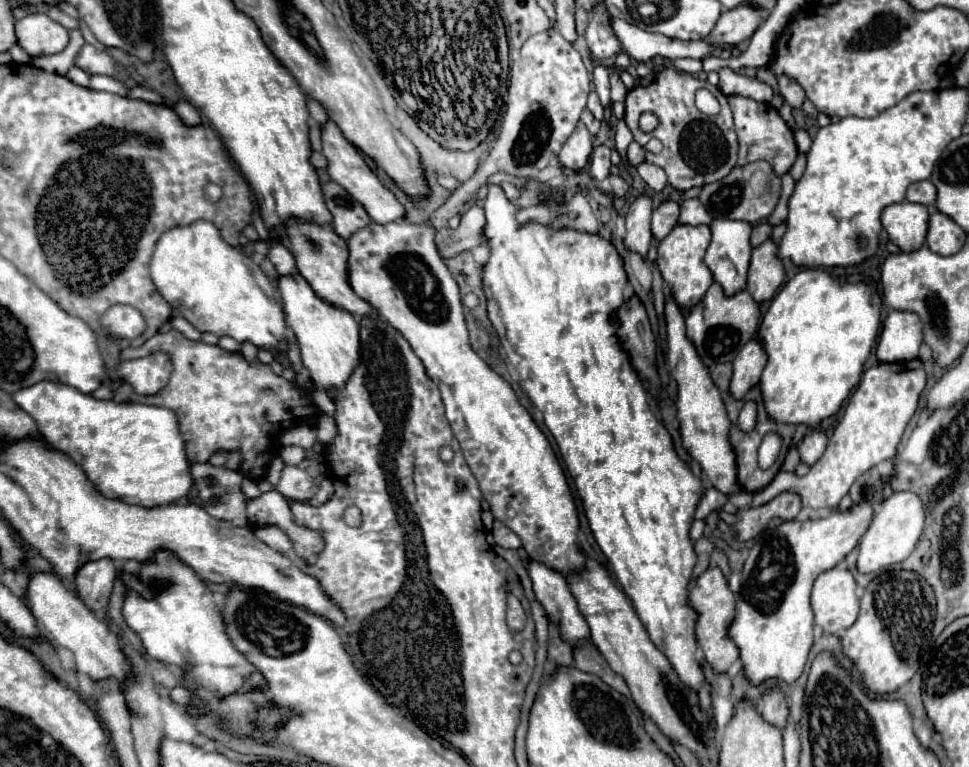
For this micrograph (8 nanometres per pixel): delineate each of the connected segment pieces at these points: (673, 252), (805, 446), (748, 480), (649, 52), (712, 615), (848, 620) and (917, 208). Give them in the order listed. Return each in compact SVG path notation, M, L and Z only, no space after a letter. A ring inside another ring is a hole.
M677 224L671 230L671 234L667 234L667 238L663 238L659 242L657 268L659 268L665 284L669 286L673 300L683 310L691 310L703 298L705 290L713 284L713 276L703 262L703 254L709 246L709 240L711 240L709 226L681 226L681 224Z
M813 430L813 432L807 432L805 438L801 440L799 444L799 456L801 456L801 462L803 464L815 464L821 456L823 456L823 450L827 446L827 436L823 430Z
M753 386L753 388L747 392L747 396L745 396L743 400L733 400L733 398L729 396L729 398L725 400L725 406L727 406L727 412L729 412L729 420L731 420L731 444L733 444L733 450L735 450L735 454L737 454L737 480L739 480L739 486L741 486L743 490L747 490L747 492L759 492L759 490L763 490L763 488L773 480L773 476L779 472L779 468L781 468L781 464L783 464L783 458L785 458L785 454L787 454L787 450L789 450L789 442L791 442L791 436L793 436L793 432L795 432L795 426L775 424L773 420L769 420L767 412L765 412L765 408L763 408L763 400L761 400L761 390L759 390L759 386ZM749 400L757 404L757 424L755 424L755 428L753 428L751 432L741 432L741 430L735 426L735 422L737 422L739 410L741 410L743 404L749 402ZM769 432L779 434L781 440L783 440L783 446L781 446L781 452L779 452L777 462L775 462L771 468L761 470L759 464L757 464L757 450L759 450L759 444L761 444L763 436L769 434Z
M613 16L611 18L613 34L621 42L623 52L627 52L637 62L649 62L653 56L663 58L695 58L703 60L717 48L711 46L707 40L695 40L695 42L679 42L673 38L667 38L663 34L645 32L637 26L631 26L629 22Z
M715 566L715 568L707 568L697 580L695 586L691 586L689 590L689 606L697 612L697 624L695 624L695 636L697 636L697 644L705 654L705 660L709 662L711 670L715 674L727 672L729 666L739 658L739 650L737 646L731 642L731 638L727 636L727 628L731 618L735 616L735 596L727 586L727 580L723 576L723 572Z
M831 568L817 576L811 592L815 624L825 634L849 628L859 614L857 584L847 568Z
M913 202L891 204L881 214L883 228L889 234L889 240L899 246L903 252L919 250L925 244L929 208Z

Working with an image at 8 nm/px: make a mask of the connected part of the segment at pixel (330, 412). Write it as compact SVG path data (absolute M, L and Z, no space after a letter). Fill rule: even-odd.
M313 390L313 400L315 400L315 406L317 406L323 414L335 418L335 404L333 404L333 400L331 400L323 390Z

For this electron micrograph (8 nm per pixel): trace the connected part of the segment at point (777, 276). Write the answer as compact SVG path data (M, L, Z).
M773 240L753 248L751 266L747 276L747 292L755 302L771 300L785 280L785 270L777 258L777 244Z

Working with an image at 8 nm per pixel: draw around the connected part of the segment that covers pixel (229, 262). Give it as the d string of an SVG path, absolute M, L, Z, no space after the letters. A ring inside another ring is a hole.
M195 220L187 226L175 226L165 230L155 244L149 272L155 288L165 298L171 308L175 308L187 322L191 322L199 332L213 332L215 336L231 336L237 342L253 342L257 348L287 352L285 340L285 314L281 308L281 294L271 278L243 252L229 246L219 230L207 220Z

